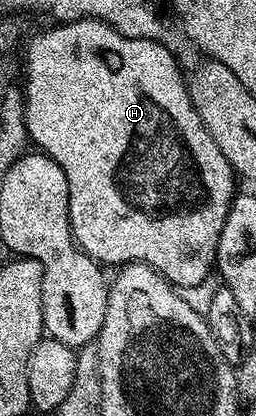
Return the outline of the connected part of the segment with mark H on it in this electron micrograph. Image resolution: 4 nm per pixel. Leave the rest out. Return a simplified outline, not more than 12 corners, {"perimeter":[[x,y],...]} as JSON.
{"perimeter":[[162,43],[24,50],[24,127],[77,246],[213,273],[238,178]]}

